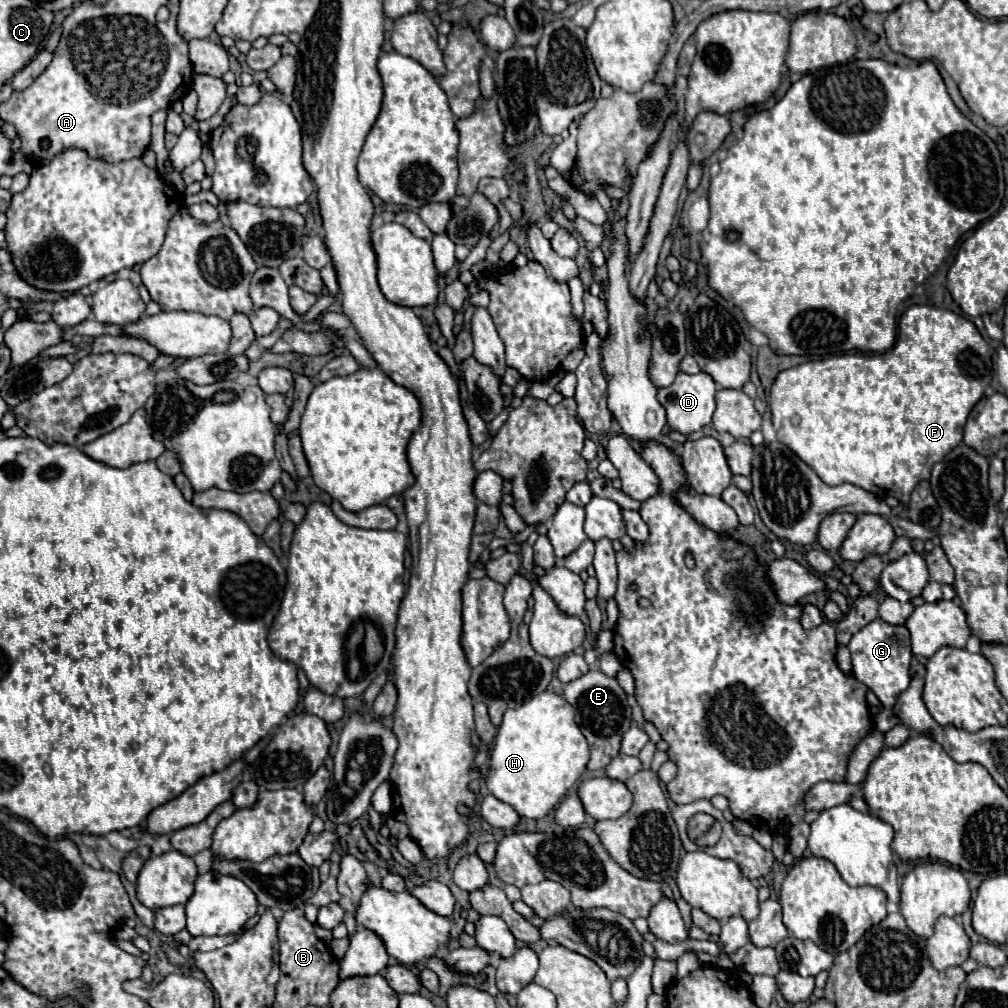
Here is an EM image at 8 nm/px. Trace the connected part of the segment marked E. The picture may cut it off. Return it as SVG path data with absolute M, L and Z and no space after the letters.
M590 670L582 678L568 682L564 688L564 696L574 706L578 726L590 744L592 756L588 762L588 770L606 768L610 764L610 760L620 754L622 734L632 724L632 710L630 710L624 690L616 682L616 678L610 678L600 670Z

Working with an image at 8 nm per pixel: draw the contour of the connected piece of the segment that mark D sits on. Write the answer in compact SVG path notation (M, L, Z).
M680 372L668 388L658 390L658 402L666 410L668 426L672 430L682 432L682 434L690 434L690 432L698 432L700 428L712 424L712 414L714 414L714 408L716 408L714 394L716 394L716 384L704 372L694 374L694 376Z

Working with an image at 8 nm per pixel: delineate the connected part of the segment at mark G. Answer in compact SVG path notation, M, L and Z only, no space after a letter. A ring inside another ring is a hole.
M880 618L864 626L860 632L852 636L848 642L850 654L852 654L852 672L854 676L866 684L882 702L884 708L892 708L898 696L908 688L910 684L910 632L906 626L892 626L888 622L882 622Z

